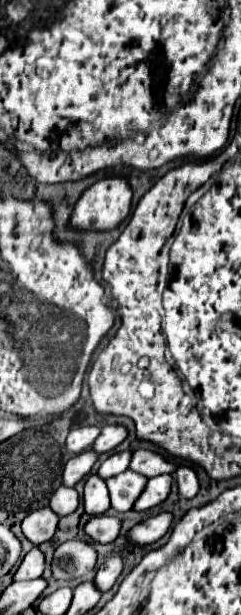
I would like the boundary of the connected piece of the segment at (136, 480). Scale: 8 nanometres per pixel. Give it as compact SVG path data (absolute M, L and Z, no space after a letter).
M130 469L106 479L112 507L116 511L130 511L134 507L134 501L142 495L146 483L148 483L148 479L144 475L134 473Z

